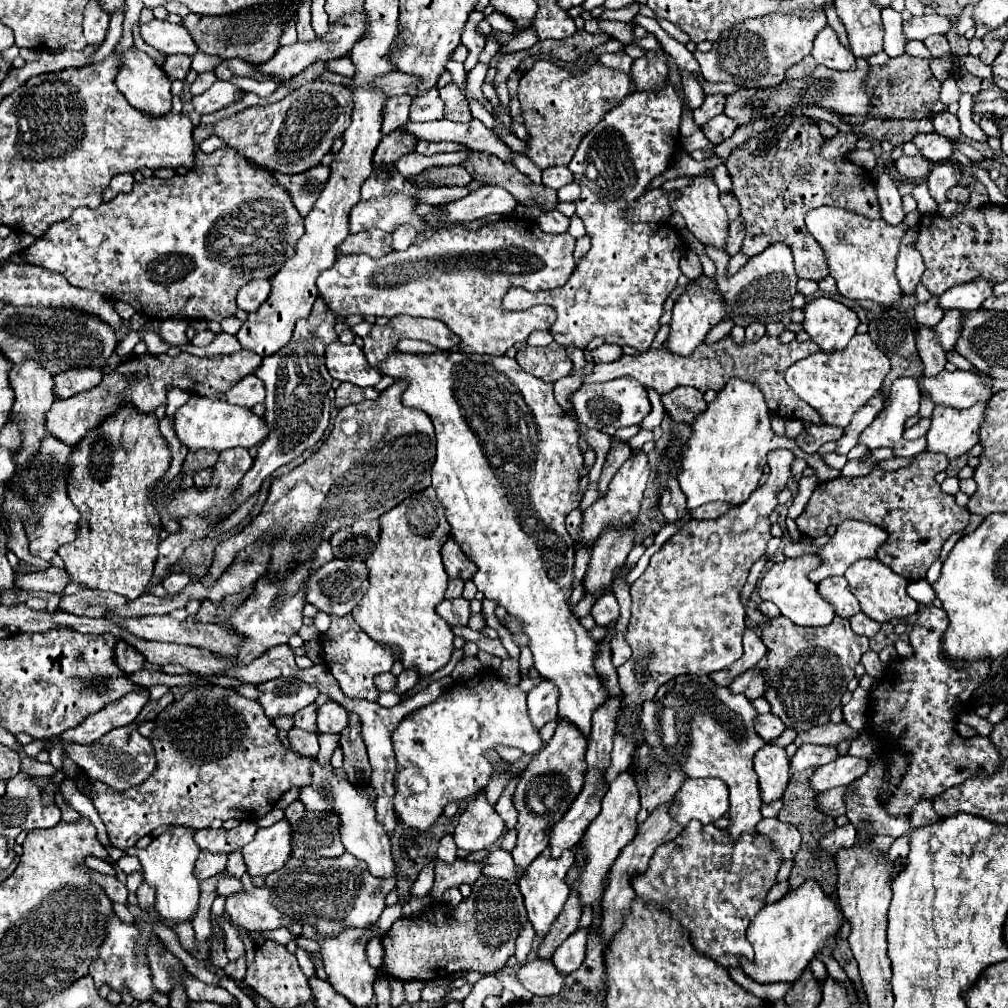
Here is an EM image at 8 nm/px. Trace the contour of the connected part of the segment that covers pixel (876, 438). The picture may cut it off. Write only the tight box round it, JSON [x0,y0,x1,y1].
[859,377,927,457]

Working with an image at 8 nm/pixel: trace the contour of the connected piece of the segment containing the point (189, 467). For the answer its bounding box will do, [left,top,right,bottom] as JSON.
[183,451,219,473]

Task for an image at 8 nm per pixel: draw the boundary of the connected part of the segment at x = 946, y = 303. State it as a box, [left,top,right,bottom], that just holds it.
[939,277,993,311]

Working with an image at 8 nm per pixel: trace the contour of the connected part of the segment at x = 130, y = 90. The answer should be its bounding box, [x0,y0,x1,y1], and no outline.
[115,47,171,115]

